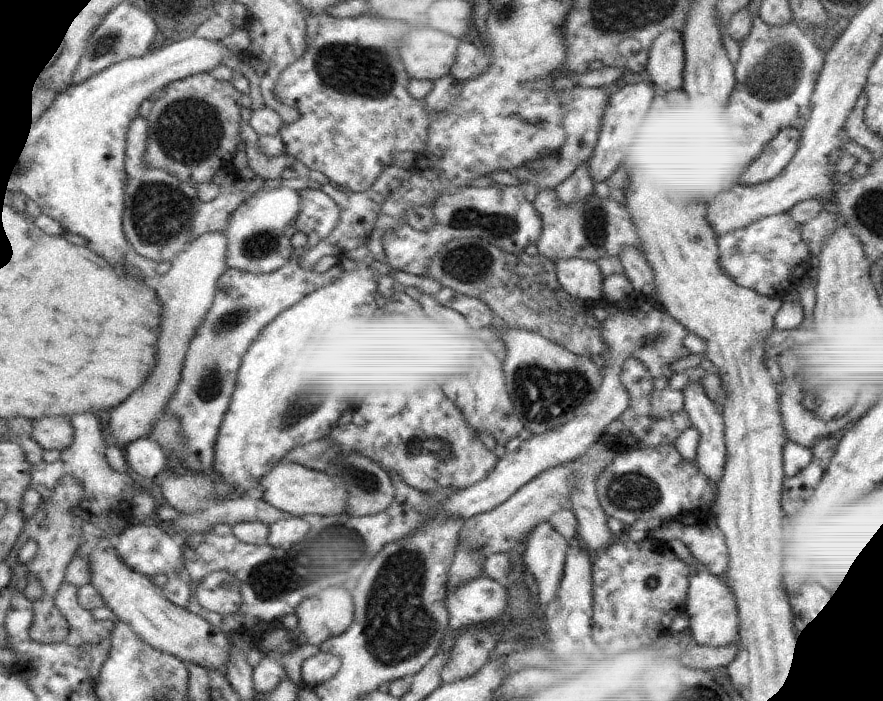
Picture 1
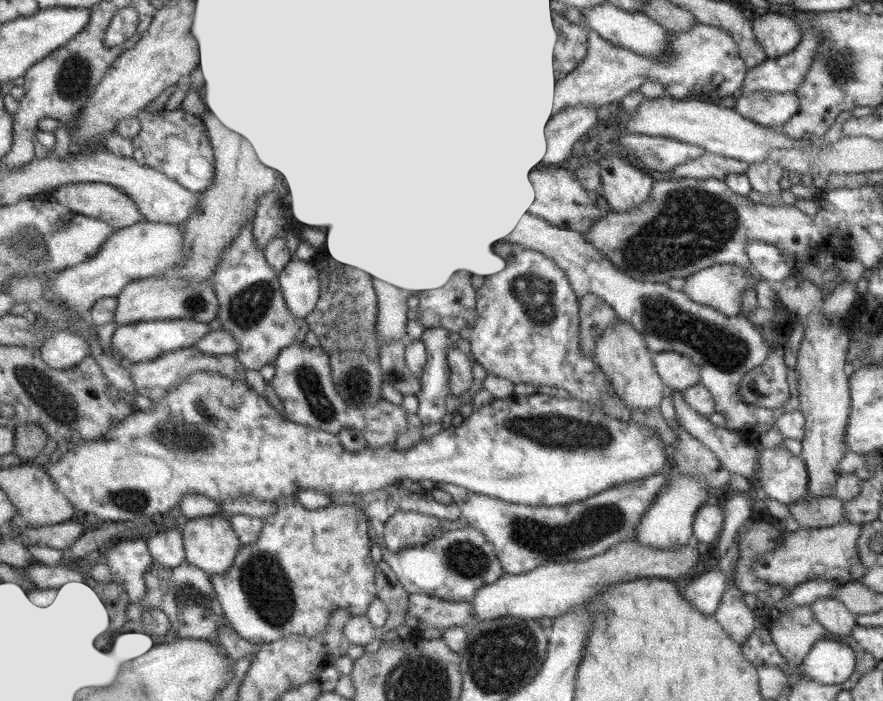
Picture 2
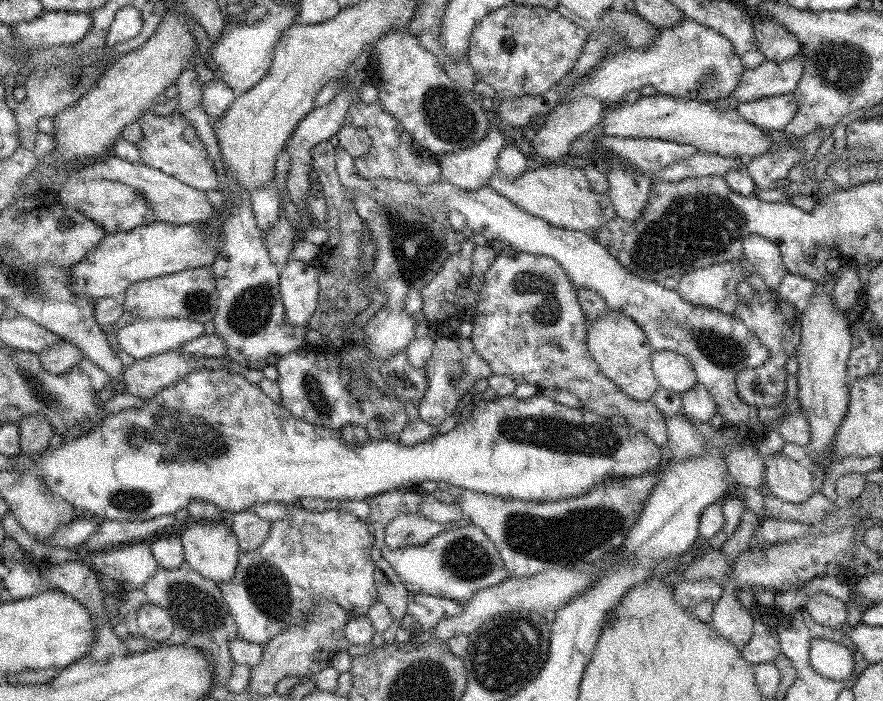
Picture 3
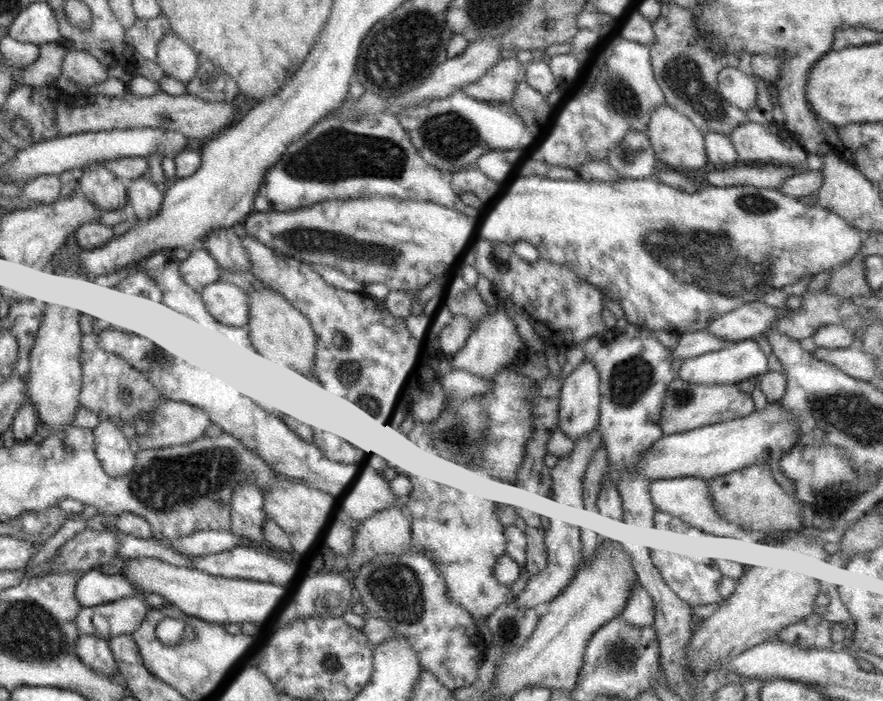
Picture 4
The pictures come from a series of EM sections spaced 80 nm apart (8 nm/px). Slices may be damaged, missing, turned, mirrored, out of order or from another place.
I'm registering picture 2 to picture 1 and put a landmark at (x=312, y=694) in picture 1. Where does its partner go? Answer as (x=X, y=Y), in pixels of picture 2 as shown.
(x=795, y=251)

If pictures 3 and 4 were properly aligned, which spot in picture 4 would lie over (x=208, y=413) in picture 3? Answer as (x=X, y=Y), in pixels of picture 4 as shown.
(x=678, y=283)

